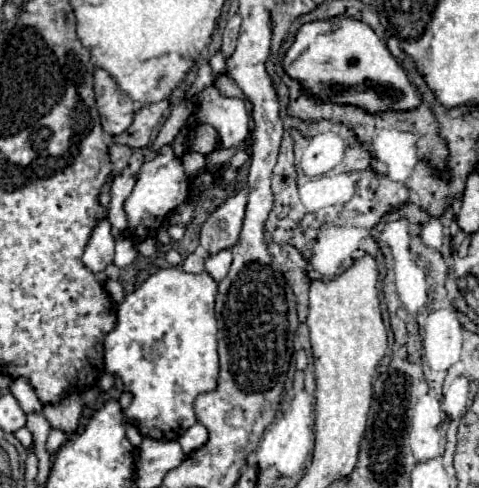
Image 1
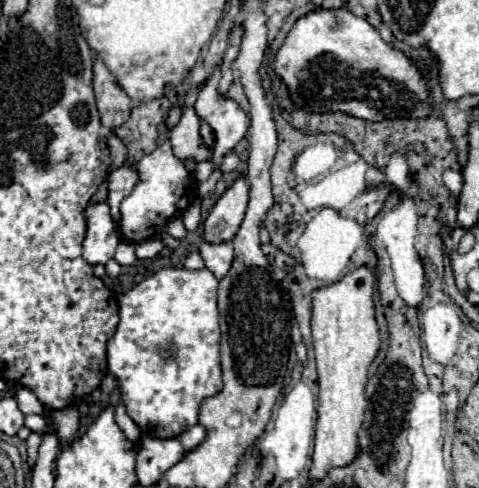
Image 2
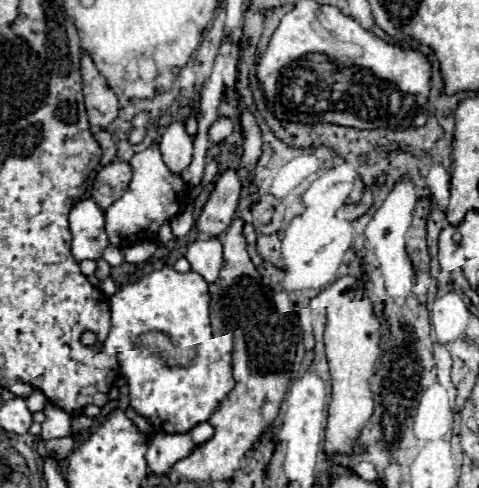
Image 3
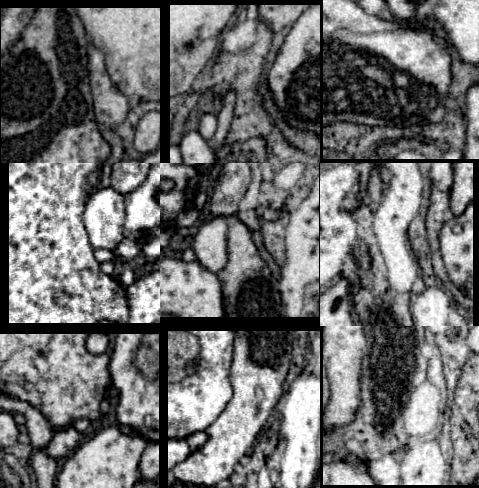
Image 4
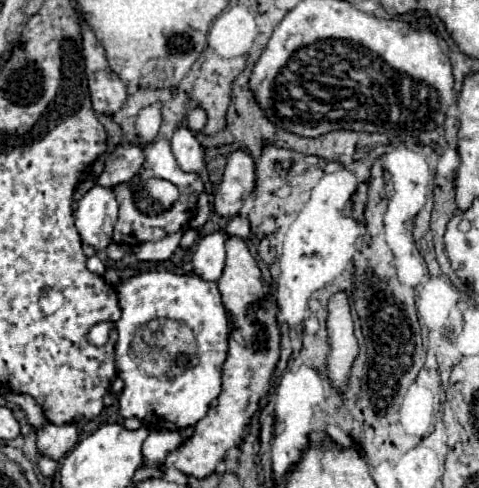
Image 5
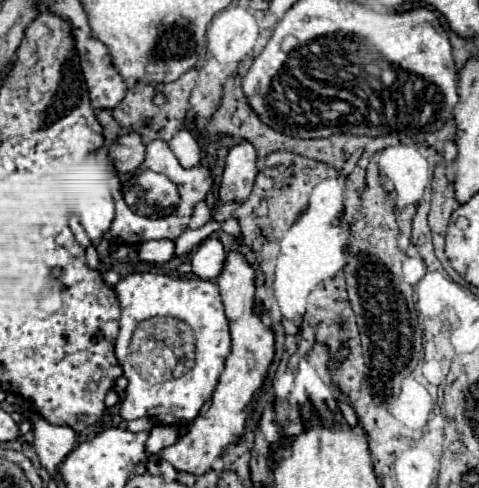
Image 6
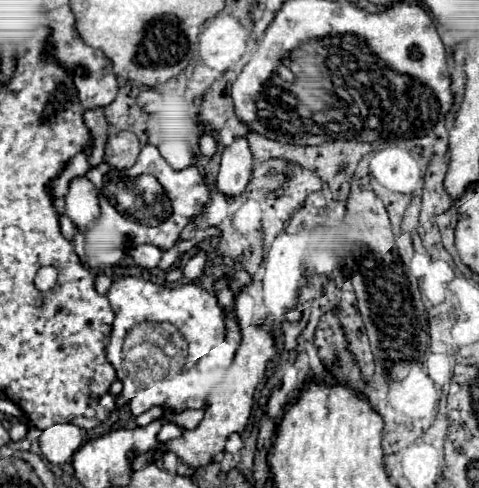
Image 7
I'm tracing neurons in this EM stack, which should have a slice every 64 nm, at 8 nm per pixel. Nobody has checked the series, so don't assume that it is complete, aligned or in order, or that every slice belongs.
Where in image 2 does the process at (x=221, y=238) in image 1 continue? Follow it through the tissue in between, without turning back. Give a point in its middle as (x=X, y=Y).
(x=222, y=225)

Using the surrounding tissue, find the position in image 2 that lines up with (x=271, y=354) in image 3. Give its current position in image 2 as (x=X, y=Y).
(x=261, y=357)

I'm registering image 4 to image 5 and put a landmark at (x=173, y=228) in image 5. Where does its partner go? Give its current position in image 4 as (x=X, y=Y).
(x=172, y=219)

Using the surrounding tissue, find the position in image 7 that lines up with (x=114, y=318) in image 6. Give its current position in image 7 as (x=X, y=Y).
(x=106, y=323)

